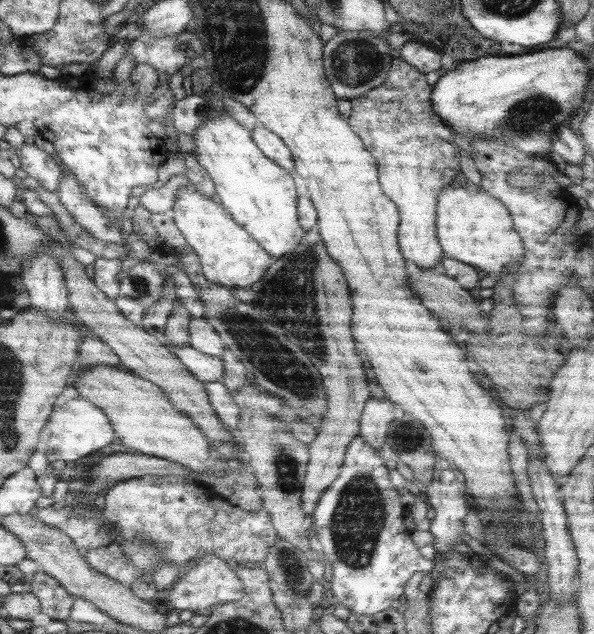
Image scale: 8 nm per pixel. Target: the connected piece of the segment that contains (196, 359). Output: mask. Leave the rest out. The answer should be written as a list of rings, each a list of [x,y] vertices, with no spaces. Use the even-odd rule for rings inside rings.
[[[166,340],[164,344],[171,352],[189,369],[189,372],[197,377],[203,384],[222,380],[224,362],[220,357],[214,357],[189,346],[170,346]]]

